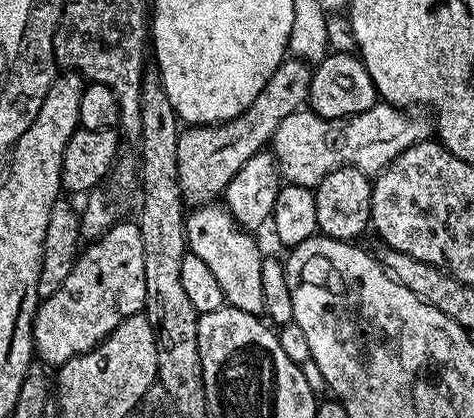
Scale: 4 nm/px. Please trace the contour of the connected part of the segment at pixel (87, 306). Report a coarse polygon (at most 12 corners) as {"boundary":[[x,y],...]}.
{"boundary":[[120,220],[31,323],[44,367],[108,338],[145,302],[145,251]]}

